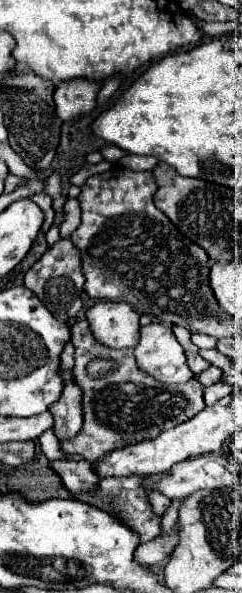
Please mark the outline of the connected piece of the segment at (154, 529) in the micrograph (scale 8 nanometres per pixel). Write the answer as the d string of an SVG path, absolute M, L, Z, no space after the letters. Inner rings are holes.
M137 475L121 477L121 479L101 479L95 491L91 491L91 493L73 493L73 497L79 499L79 501L85 501L89 505L95 505L95 507L99 507L99 509L103 509L103 511L107 511L111 515L115 515L131 531L135 531L139 535L141 543L145 543L145 541L155 539L161 533L161 517L157 517L151 511L151 505L147 501L147 493L141 487L141 483L143 483L143 477L137 477Z

